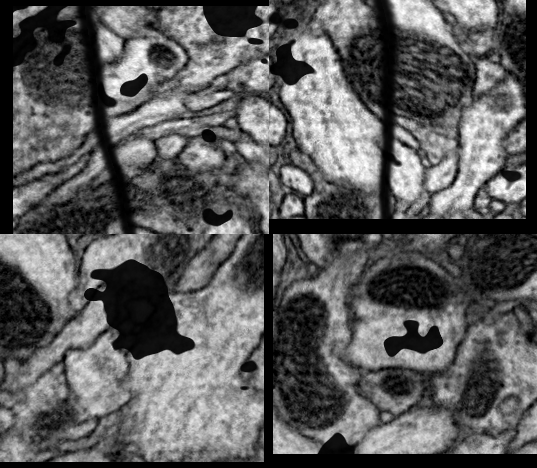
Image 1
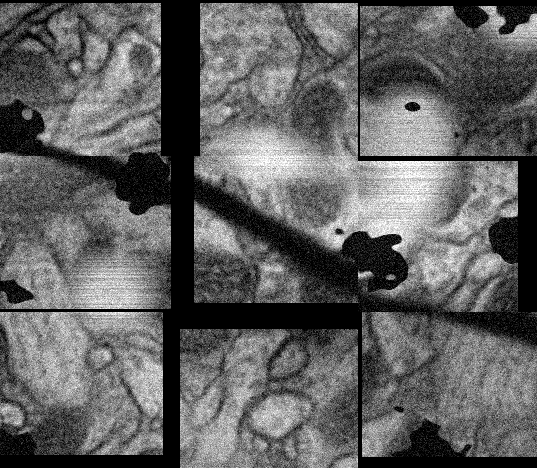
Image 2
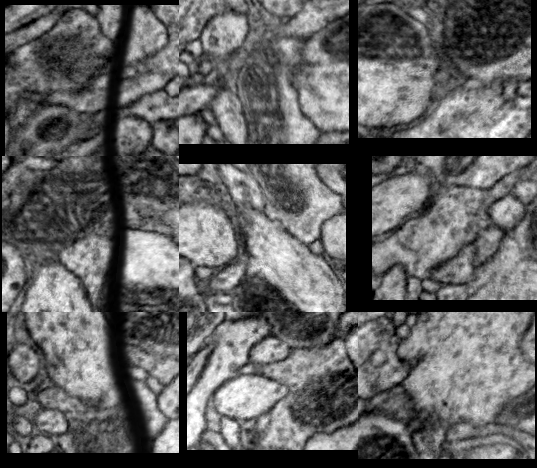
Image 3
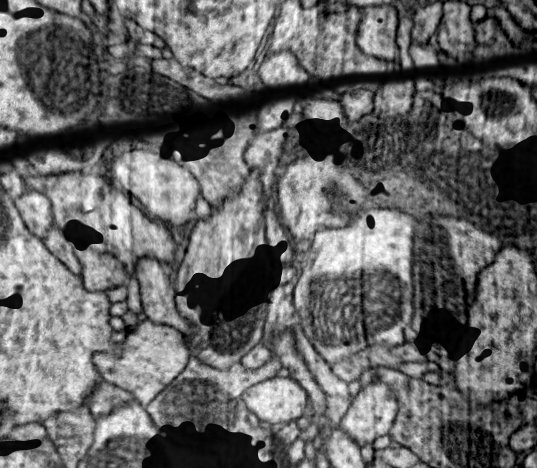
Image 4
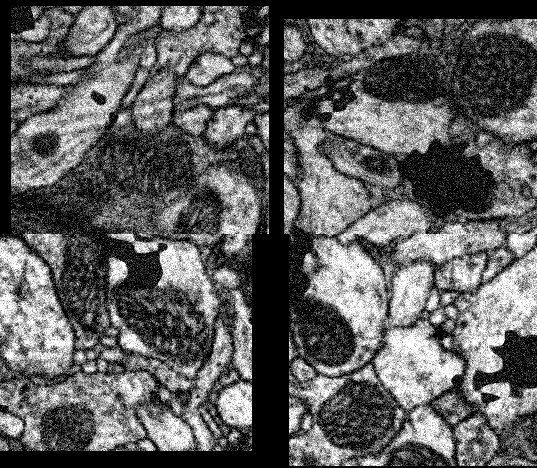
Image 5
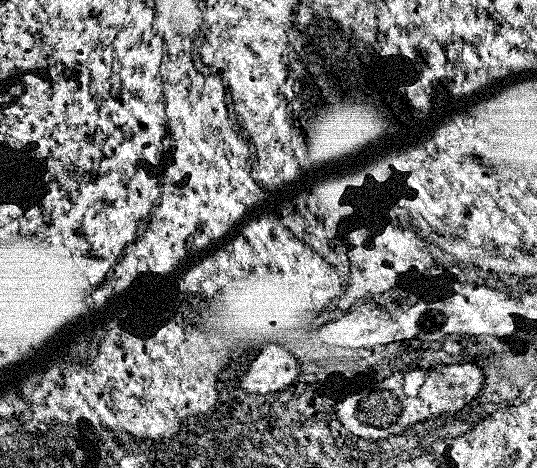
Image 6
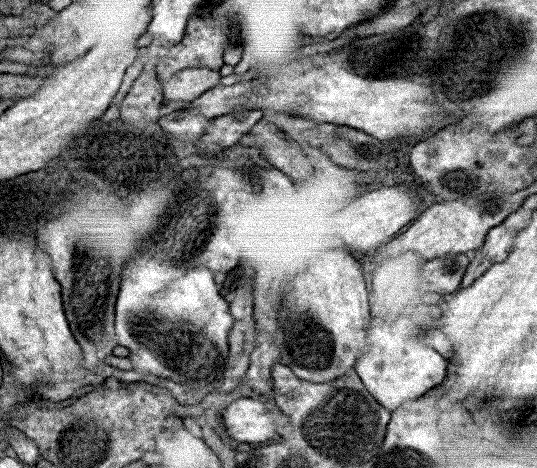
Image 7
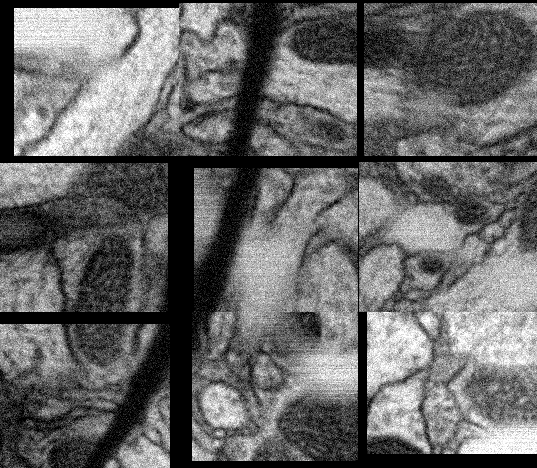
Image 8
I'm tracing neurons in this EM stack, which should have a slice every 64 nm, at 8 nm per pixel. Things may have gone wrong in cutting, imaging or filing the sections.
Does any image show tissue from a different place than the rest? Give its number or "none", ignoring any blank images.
6

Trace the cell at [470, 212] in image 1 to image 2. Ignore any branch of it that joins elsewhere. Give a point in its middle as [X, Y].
[240, 466]

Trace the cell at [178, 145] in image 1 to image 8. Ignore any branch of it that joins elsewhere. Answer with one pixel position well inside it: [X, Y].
[222, 127]

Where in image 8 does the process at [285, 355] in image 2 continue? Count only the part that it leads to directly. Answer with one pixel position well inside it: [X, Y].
[266, 374]

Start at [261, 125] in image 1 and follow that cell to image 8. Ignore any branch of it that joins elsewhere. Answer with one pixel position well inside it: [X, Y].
[266, 141]

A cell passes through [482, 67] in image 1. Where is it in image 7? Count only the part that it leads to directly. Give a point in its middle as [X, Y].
[337, 426]

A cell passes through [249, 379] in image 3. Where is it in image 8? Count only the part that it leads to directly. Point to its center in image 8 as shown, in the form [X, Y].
[223, 408]

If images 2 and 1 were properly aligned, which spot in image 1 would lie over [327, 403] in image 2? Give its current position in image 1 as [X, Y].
[27, 414]

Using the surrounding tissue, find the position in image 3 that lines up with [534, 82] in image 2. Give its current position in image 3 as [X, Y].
[525, 41]

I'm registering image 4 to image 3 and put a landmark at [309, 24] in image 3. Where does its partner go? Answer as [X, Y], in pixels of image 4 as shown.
[203, 89]

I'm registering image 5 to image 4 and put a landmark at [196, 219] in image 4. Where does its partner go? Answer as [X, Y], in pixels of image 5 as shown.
[358, 239]

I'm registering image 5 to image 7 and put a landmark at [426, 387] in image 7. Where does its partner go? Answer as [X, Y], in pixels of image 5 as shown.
[443, 389]

